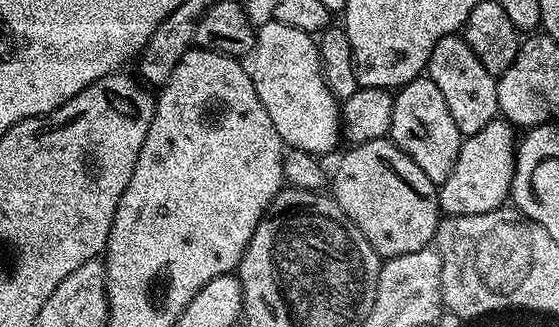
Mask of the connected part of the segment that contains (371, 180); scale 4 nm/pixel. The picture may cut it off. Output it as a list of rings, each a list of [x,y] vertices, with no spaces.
[[[388,138],[359,143],[348,148],[349,152],[337,163],[337,172],[332,172],[333,188],[331,194],[337,200],[339,209],[347,213],[347,217],[367,237],[367,241],[385,259],[394,259],[403,253],[415,253],[419,249],[430,246],[437,234],[437,225],[443,218],[443,212],[437,193],[438,184],[433,183],[407,153],[394,145]]]

